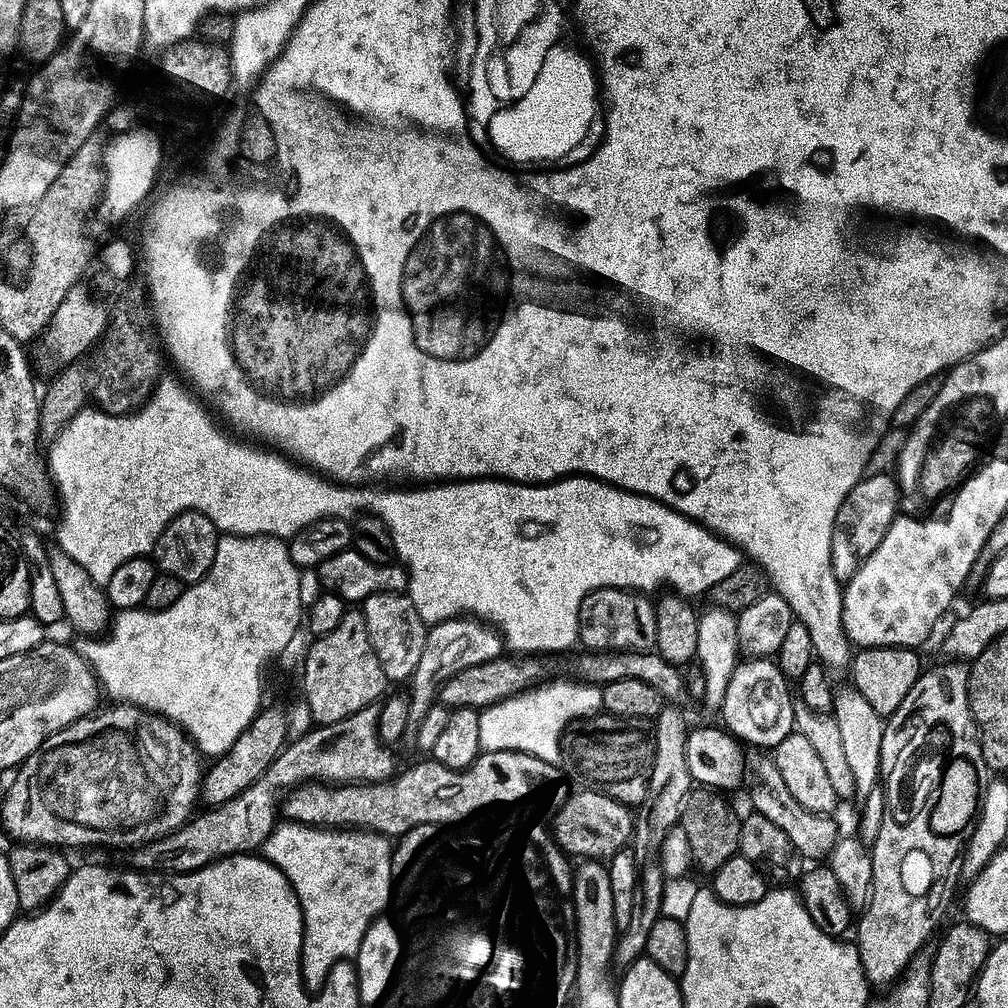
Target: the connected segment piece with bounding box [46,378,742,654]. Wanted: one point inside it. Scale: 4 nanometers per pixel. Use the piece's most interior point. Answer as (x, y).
(523, 558)

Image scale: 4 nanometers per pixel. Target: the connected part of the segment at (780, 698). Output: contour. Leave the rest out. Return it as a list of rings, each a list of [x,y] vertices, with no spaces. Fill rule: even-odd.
[[[749,659],[747,662],[741,663],[734,670],[732,679],[730,680],[729,690],[726,691],[725,704],[722,709],[722,724],[726,729],[732,724],[727,731],[740,742],[741,745],[749,746],[753,744],[756,750],[775,750],[778,746],[782,746],[782,742],[786,742],[786,738],[790,738],[797,731],[794,712],[794,692],[790,689],[790,681],[785,676],[784,671],[780,668],[779,663],[773,662],[771,659]]]

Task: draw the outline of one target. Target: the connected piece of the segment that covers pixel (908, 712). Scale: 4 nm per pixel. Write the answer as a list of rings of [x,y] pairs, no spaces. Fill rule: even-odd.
[[[964,662],[945,663],[930,669],[929,672],[927,669],[914,686],[914,690],[906,694],[906,702],[898,706],[895,714],[887,717],[882,738],[881,758],[894,758],[890,754],[902,754],[908,744],[924,742],[926,732],[930,732],[934,724],[946,724],[958,734],[958,738],[966,738],[958,742],[962,748],[977,748],[981,744],[980,740],[968,740],[968,738],[980,738],[980,728],[972,716],[968,693],[969,665]]]

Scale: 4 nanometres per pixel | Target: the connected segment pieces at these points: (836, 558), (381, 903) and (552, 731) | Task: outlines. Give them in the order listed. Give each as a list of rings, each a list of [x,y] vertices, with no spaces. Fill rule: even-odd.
[[[880,472],[877,476],[865,475],[858,486],[842,502],[838,518],[834,522],[832,539],[832,569],[842,582],[853,580],[862,570],[864,563],[882,546],[882,538],[890,530],[900,510],[900,481],[895,475]]]
[[[277,823],[262,849],[263,859],[270,861],[290,882],[304,911],[304,987],[319,990],[339,963],[355,961],[366,934],[387,910],[396,891],[394,844],[387,837],[363,830],[311,828],[305,824]]]
[[[574,682],[542,684],[519,696],[493,705],[480,715],[479,744],[485,752],[518,752],[555,763],[560,736],[577,720],[599,715],[604,705],[603,689],[597,685]]]

